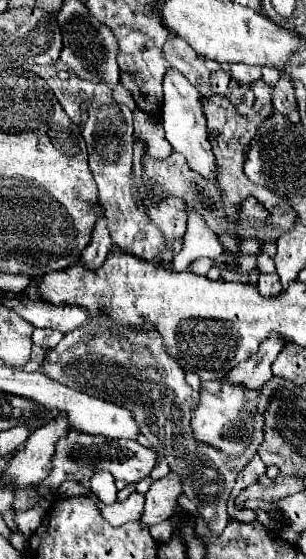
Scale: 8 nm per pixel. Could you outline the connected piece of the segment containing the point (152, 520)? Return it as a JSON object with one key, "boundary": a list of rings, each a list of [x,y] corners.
{"boundary":[[[168,474],[162,480],[156,480],[152,488],[146,492],[146,506],[140,516],[140,526],[150,528],[168,520],[174,514],[176,498],[180,496],[180,478],[176,474]]]}

